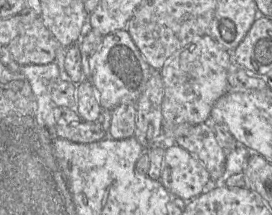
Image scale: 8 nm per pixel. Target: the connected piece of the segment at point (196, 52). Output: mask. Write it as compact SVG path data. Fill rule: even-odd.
M209 34L194 38L171 56L160 70L164 97L162 102L163 143L174 141L174 130L182 124L201 124L210 121L217 100L229 90L227 74L231 54Z

